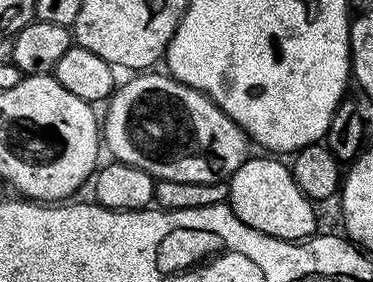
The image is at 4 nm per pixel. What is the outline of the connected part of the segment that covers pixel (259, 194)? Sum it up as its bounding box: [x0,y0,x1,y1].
[227,156,317,242]

